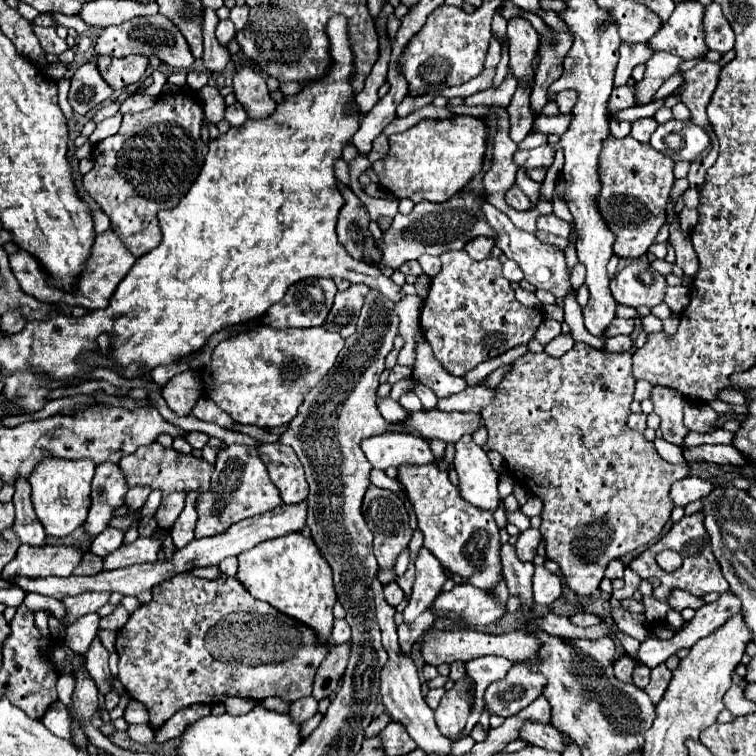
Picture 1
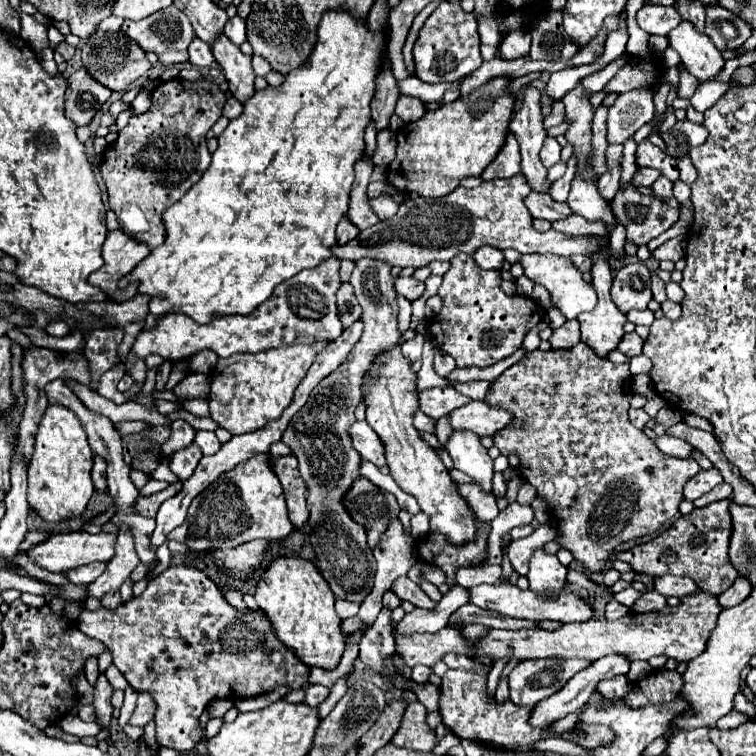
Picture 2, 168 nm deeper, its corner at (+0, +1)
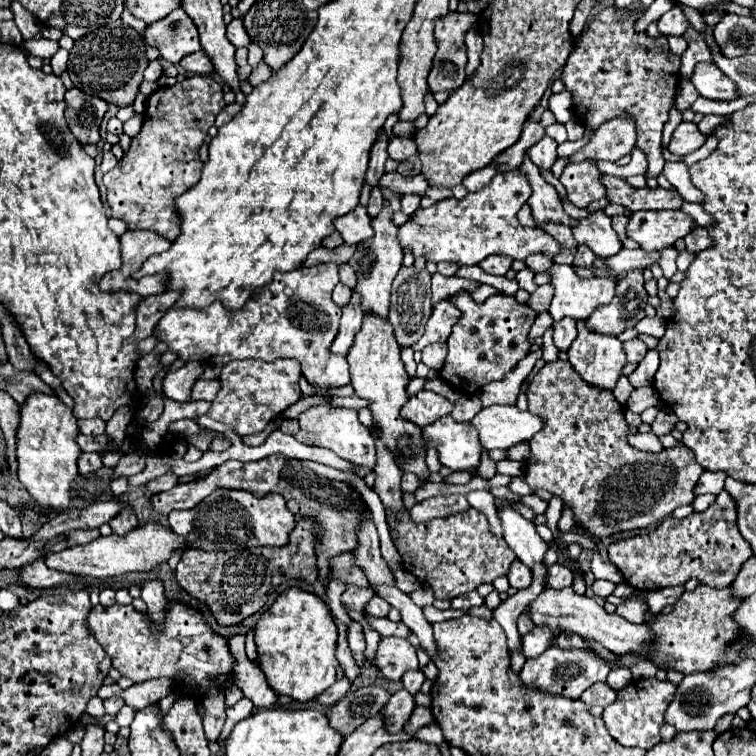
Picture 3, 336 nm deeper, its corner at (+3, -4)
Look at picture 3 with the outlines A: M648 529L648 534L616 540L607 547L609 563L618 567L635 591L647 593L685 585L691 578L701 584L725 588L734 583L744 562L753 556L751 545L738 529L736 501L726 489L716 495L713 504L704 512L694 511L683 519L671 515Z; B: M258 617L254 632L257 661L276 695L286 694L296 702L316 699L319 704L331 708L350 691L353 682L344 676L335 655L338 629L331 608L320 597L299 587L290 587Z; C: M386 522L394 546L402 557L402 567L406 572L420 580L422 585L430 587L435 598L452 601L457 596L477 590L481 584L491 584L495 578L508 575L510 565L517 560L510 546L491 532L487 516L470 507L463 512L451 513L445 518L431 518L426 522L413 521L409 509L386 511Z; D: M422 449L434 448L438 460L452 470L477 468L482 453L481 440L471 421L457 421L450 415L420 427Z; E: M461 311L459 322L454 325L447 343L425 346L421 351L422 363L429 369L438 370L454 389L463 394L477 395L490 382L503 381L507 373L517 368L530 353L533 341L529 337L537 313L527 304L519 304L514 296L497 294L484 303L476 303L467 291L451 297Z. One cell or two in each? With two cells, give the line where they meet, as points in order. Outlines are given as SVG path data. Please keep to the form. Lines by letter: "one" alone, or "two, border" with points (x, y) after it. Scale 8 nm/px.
A: one
B: two, border (345, 677), (338, 679), (330, 685), (316, 699)
C: one
D: one
E: two, border (447, 343), (447, 354), (439, 370)

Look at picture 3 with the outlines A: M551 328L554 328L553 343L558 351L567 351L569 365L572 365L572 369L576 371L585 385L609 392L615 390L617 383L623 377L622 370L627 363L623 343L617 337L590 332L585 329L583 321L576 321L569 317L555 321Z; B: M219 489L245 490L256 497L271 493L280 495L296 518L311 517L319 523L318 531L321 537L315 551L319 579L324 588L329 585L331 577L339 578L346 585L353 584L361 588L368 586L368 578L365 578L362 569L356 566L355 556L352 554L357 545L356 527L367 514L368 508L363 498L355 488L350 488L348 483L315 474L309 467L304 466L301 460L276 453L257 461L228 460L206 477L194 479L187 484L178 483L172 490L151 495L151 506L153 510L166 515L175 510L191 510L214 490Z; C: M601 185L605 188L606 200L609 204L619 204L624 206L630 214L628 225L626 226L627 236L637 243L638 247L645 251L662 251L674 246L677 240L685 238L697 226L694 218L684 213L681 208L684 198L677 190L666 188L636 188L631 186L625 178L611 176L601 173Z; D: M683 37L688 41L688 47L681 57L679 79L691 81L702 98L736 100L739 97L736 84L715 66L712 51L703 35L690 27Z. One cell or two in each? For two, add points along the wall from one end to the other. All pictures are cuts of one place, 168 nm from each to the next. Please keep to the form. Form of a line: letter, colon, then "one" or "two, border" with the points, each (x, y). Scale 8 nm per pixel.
A: two, border (577, 321), (577, 335), (567, 351)
B: two, border (351, 551), (343, 551), (329, 562), (331, 576)
C: two, border (680, 209), (642, 209), (631, 213)
D: two, border (713, 63), (698, 64), (694, 68), (691, 80)

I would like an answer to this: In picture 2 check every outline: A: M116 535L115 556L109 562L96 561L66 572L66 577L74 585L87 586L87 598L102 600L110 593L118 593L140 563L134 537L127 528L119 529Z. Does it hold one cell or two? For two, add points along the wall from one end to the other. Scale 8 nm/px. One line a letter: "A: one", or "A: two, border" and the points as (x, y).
A: two, border (108, 562), (103, 572), (86, 585)

